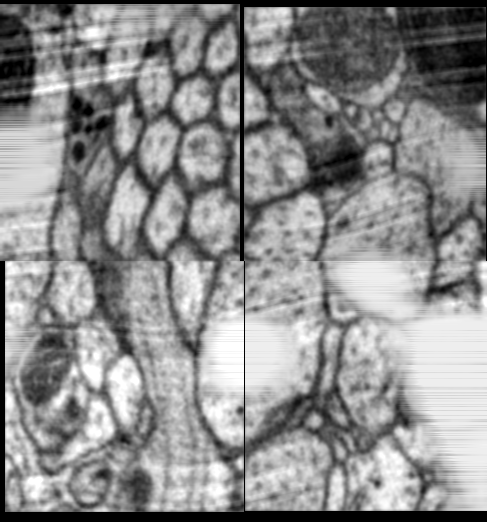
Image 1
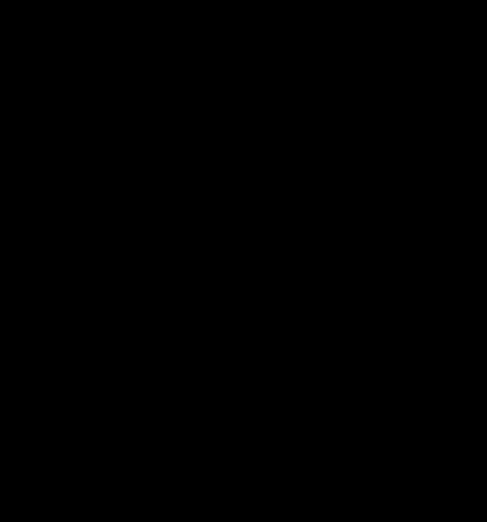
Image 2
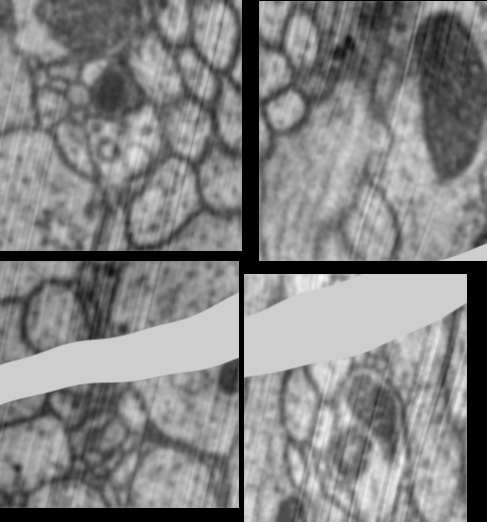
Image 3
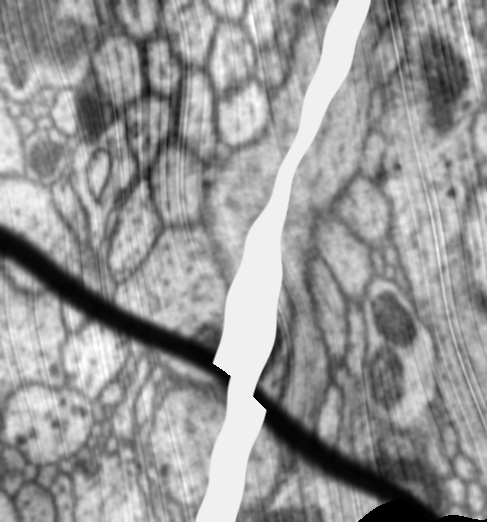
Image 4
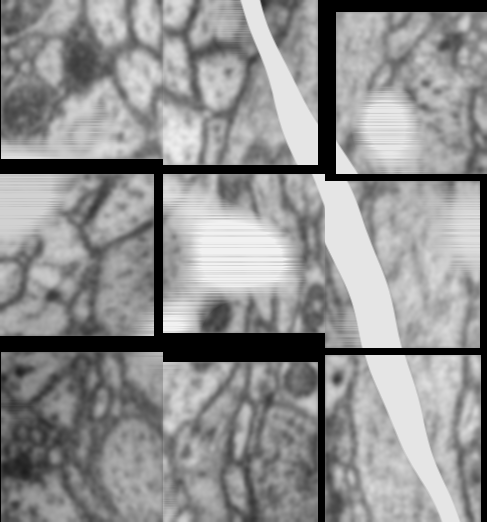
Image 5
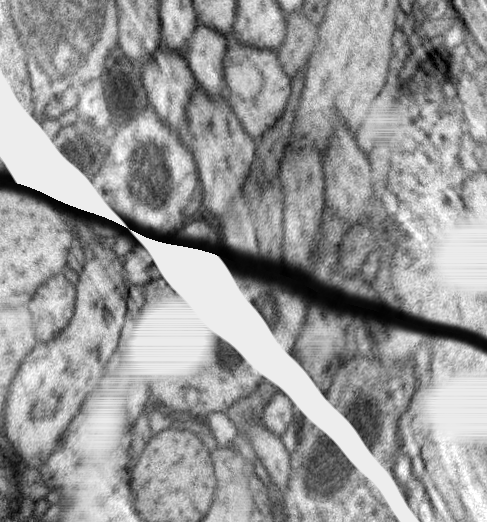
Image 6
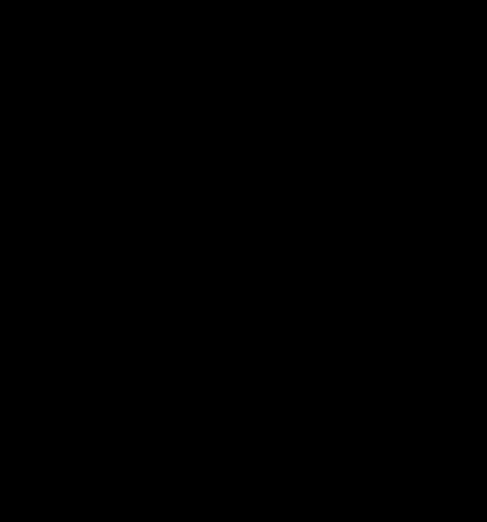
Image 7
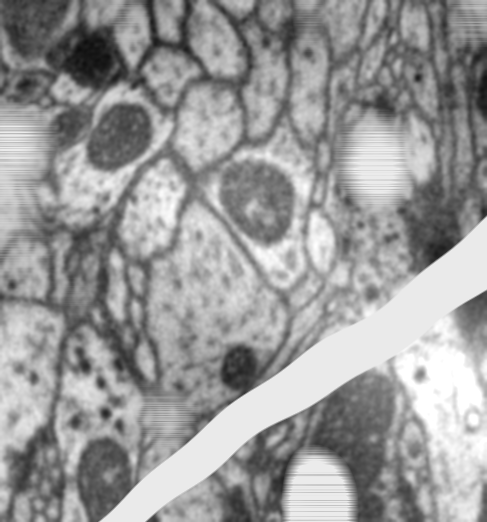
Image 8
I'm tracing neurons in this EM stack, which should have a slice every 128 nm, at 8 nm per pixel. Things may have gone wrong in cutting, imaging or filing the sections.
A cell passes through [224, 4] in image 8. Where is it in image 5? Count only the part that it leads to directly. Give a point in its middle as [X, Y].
[216, 25]

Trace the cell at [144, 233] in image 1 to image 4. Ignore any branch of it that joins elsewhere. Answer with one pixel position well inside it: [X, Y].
[196, 120]

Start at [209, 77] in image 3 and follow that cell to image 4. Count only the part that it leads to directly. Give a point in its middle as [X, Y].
[164, 75]

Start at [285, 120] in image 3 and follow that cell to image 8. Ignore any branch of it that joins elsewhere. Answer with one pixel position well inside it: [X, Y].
[213, 36]

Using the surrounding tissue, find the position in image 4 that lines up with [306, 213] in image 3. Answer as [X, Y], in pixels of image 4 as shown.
[318, 244]

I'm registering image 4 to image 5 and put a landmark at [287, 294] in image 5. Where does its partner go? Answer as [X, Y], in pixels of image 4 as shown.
[345, 291]

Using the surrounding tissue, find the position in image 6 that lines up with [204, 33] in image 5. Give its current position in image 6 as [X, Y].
[253, 54]

